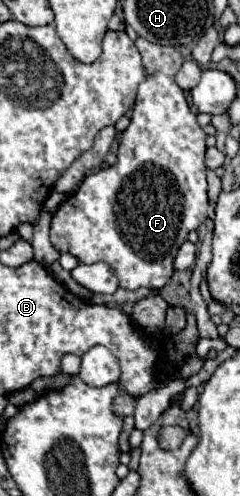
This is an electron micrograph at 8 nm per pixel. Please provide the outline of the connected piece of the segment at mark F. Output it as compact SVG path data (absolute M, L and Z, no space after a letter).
M137 38L135 46L139 48L141 56L143 56L143 68L147 72L147 78L139 84L139 90L137 90L137 100L135 100L135 106L133 106L133 116L131 116L131 124L127 126L127 130L123 132L121 136L121 144L119 144L119 150L117 150L117 164L115 166L105 166L101 170L95 170L91 172L83 182L81 186L77 188L77 192L73 192L59 208L57 212L53 214L53 220L51 220L51 230L49 230L49 238L51 238L51 244L55 250L59 252L65 252L65 254L71 254L75 256L79 262L83 264L95 264L95 262L107 262L109 266L115 268L117 272L117 278L119 278L119 286L125 288L125 290L137 290L137 288L149 288L151 292L159 292L159 288L163 288L169 278L173 276L173 260L175 260L175 252L181 248L181 244L187 240L187 234L191 230L197 230L199 224L205 222L207 218L207 180L205 180L205 132L201 130L201 126L197 124L195 120L195 114L191 112L187 100L185 100L185 94L183 90L179 88L179 84L175 82L175 74L179 72L181 64L183 64L183 58L181 54L173 48L173 46L161 46L161 44L151 44L147 42L145 38Z

